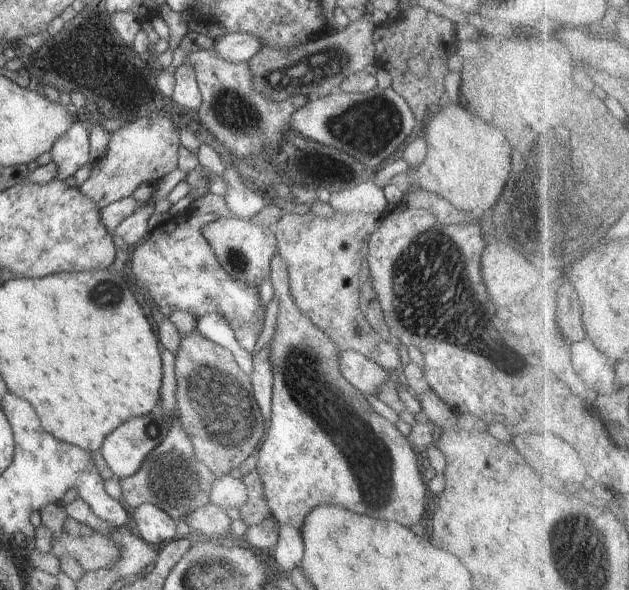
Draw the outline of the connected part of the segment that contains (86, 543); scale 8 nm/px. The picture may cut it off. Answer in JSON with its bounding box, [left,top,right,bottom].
[51,531,120,571]

